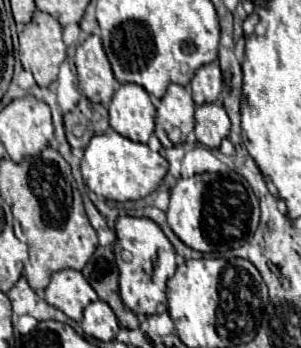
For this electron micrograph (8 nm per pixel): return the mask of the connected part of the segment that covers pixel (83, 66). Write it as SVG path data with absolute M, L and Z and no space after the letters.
M89 36L81 46L77 46L75 66L81 92L89 98L89 102L107 106L119 84L113 76L99 36Z

